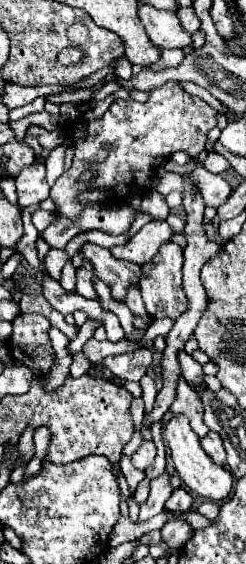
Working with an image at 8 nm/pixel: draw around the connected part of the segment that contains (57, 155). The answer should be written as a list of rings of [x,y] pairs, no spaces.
[[[59,146],[51,152],[51,156],[45,162],[47,168],[47,183],[50,188],[55,184],[55,180],[63,174],[63,160],[65,160],[65,146]]]

